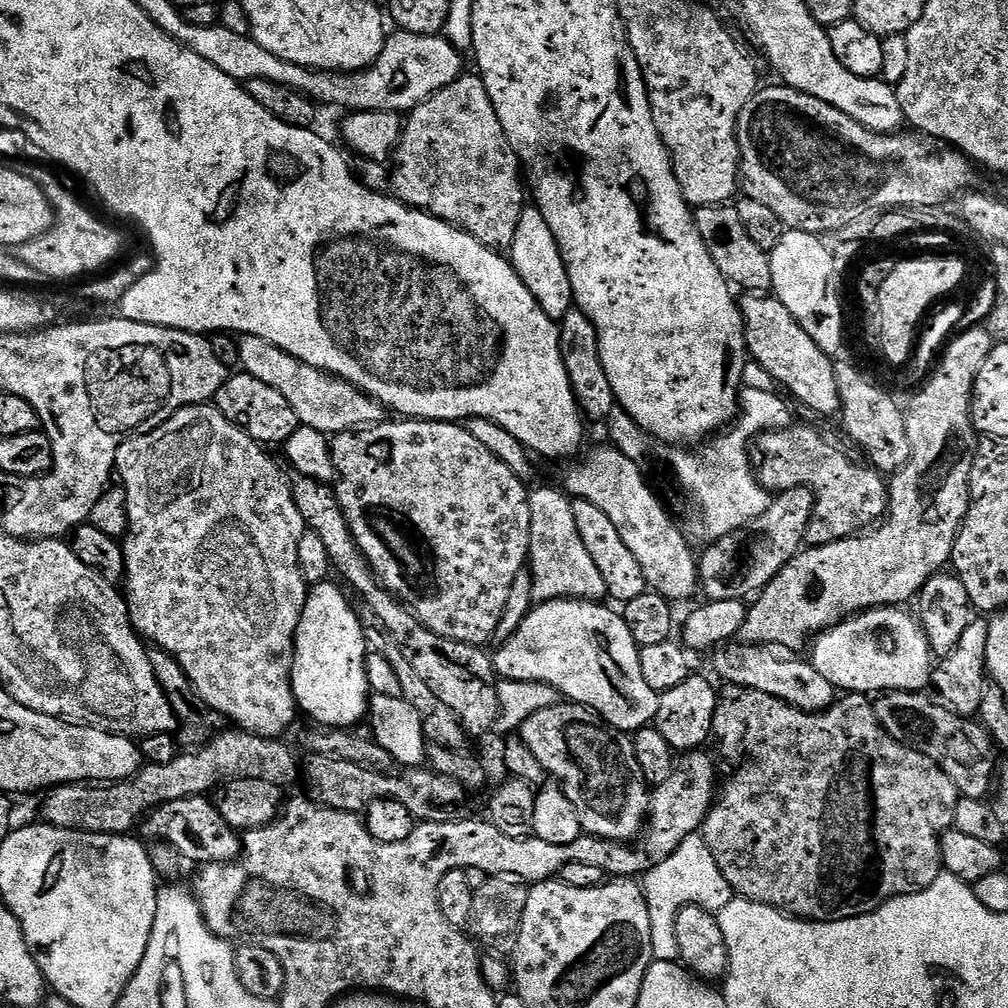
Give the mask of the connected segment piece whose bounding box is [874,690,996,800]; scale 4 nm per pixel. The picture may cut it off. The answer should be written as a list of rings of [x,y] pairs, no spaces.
[[[899,690],[877,695],[880,697],[875,697],[874,707],[878,722],[898,742],[926,754],[926,758],[930,758],[952,779],[961,796],[985,799],[989,795],[990,782],[982,774],[991,772],[996,755],[992,737],[979,719],[960,716],[943,699],[926,693],[924,690]]]

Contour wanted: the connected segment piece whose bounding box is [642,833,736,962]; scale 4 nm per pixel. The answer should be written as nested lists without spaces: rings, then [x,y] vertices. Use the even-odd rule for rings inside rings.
[[[699,833],[688,836],[670,858],[645,873],[642,887],[650,913],[651,948],[655,961],[672,962],[679,959],[680,951],[674,926],[677,925],[678,914],[686,905],[697,905],[707,912],[719,914],[736,896],[722,870],[718,869],[703,835]]]

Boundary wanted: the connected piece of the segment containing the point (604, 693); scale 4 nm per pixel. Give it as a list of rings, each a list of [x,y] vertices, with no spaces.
[[[545,600],[537,603],[515,634],[495,649],[494,667],[500,678],[532,680],[535,684],[557,688],[565,701],[597,712],[619,732],[634,734],[639,728],[647,728],[655,721],[660,693],[650,690],[646,678],[642,678],[641,648],[634,642],[630,626],[626,626],[623,615],[617,609],[615,612],[606,605],[594,600]]]

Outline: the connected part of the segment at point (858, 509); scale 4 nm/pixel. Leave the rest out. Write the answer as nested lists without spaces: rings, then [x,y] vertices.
[[[796,422],[787,428],[779,428],[776,432],[762,432],[756,437],[754,448],[760,451],[760,464],[758,460],[754,468],[756,478],[769,494],[779,494],[795,488],[811,488],[816,496],[814,514],[810,518],[806,537],[809,545],[844,540],[847,536],[855,536],[883,521],[888,511],[888,484],[885,477],[867,463],[864,465],[851,460],[830,437],[823,436],[818,429]]]

